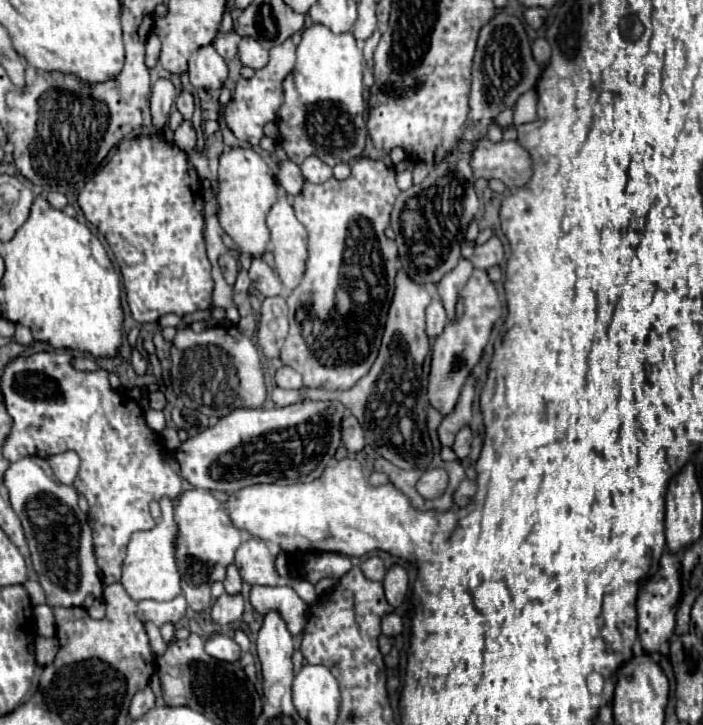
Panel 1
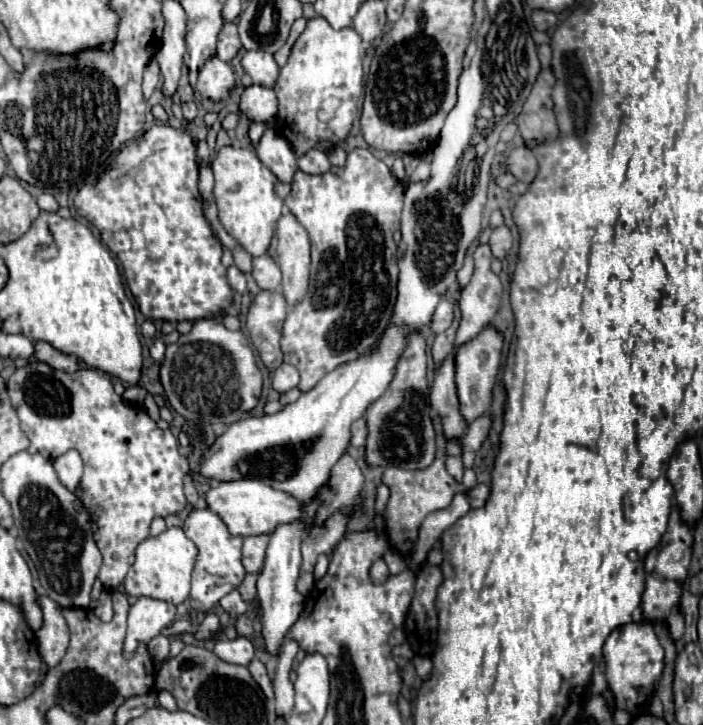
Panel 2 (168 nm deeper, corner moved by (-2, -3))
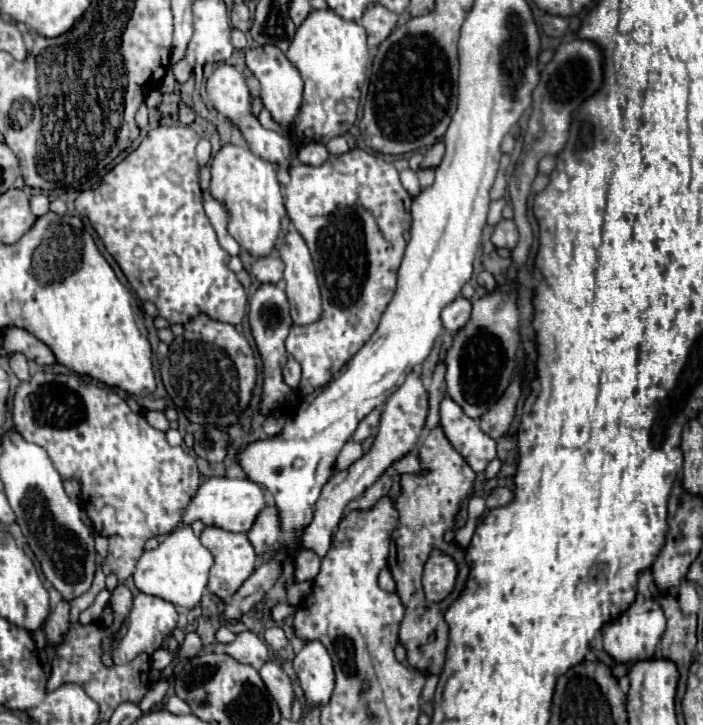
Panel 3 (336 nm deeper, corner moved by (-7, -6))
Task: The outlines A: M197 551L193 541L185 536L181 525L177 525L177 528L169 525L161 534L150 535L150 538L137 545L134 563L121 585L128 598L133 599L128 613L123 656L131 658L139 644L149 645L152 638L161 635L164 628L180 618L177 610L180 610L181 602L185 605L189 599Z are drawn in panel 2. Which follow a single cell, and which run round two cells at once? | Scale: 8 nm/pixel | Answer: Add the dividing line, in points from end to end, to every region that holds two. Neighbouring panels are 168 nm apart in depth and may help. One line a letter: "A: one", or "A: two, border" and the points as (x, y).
A: two, border (133, 600), (144, 596), (180, 606)

